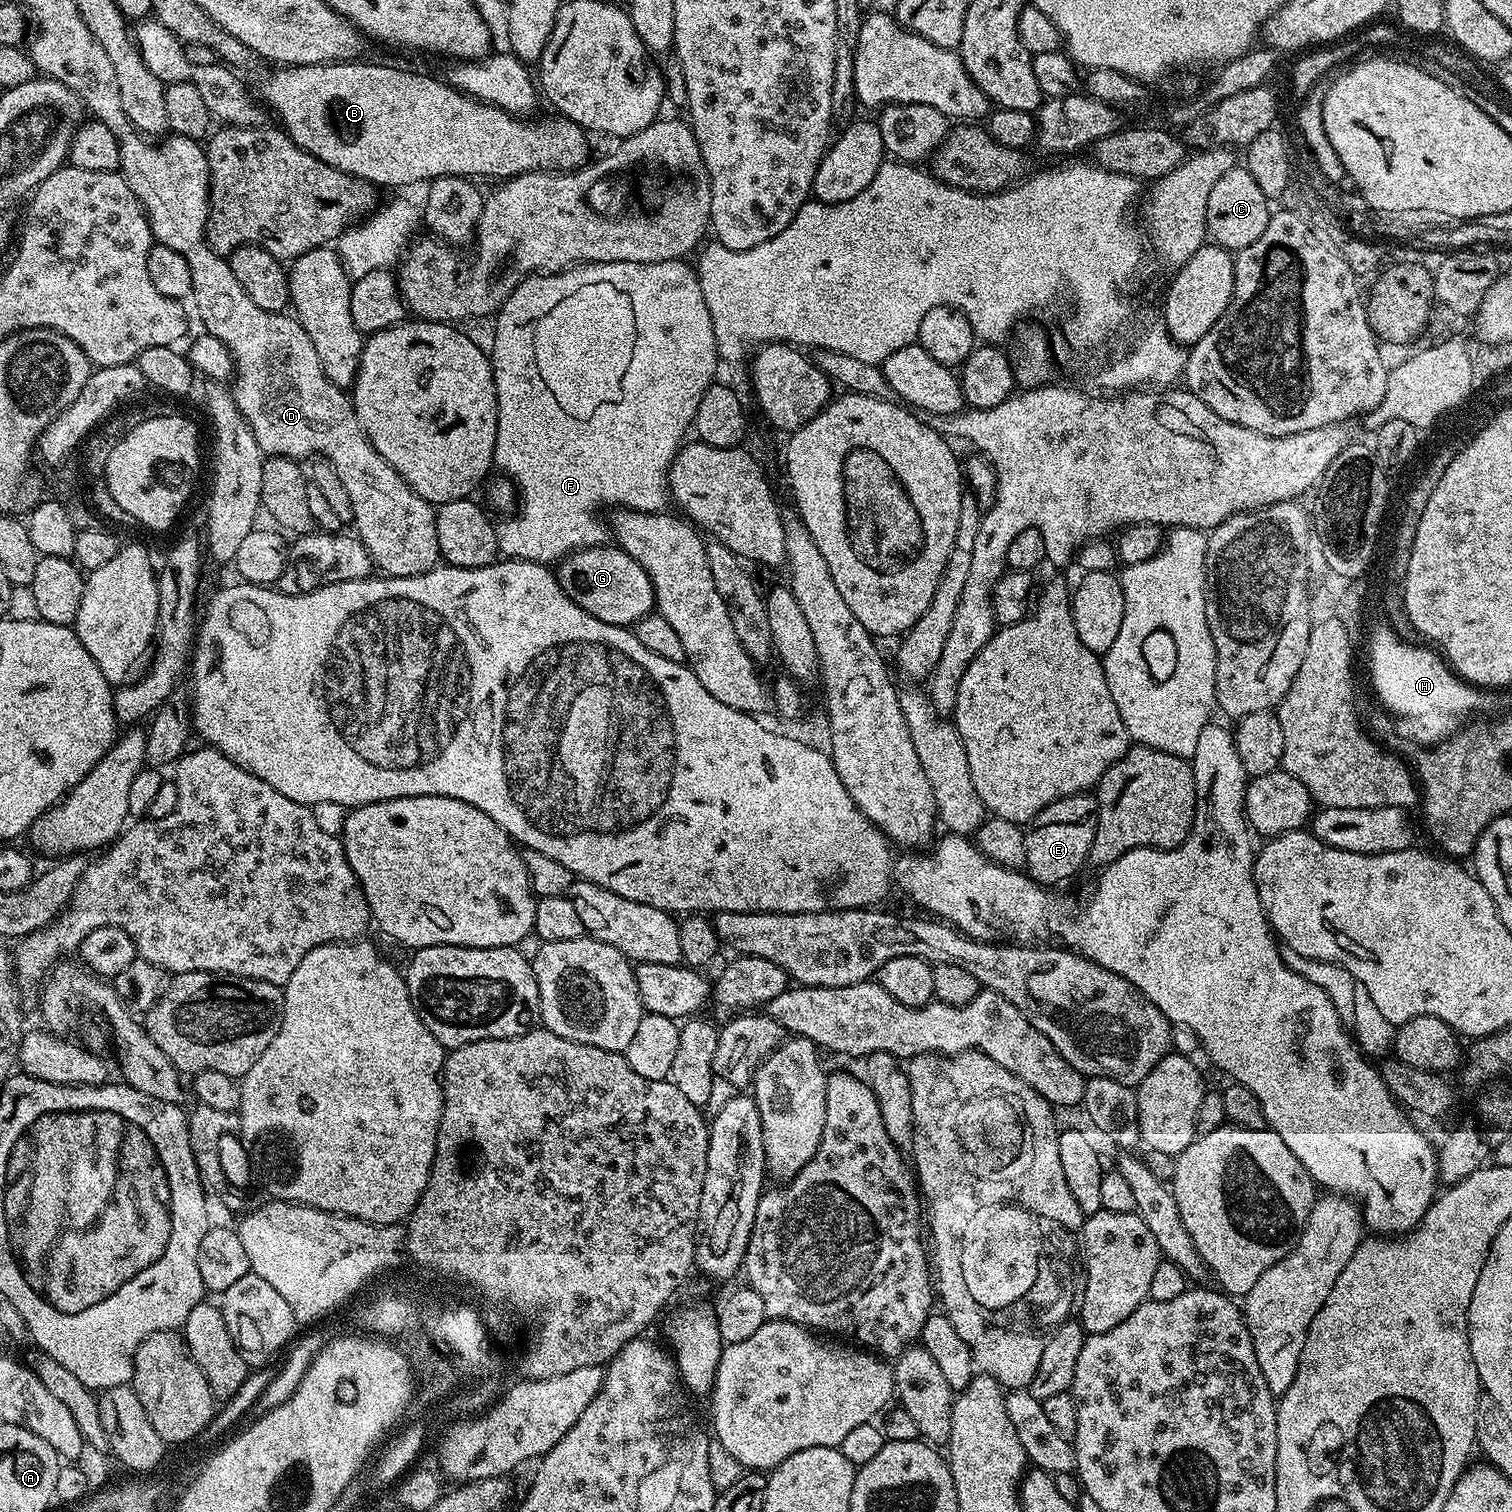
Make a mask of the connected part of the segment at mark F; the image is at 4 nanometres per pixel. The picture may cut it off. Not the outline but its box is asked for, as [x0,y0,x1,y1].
[490,259,718,565]

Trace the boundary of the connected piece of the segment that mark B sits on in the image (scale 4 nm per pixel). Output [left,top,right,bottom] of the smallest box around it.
[260,62,589,188]

